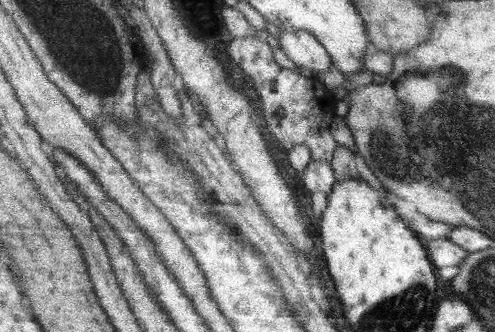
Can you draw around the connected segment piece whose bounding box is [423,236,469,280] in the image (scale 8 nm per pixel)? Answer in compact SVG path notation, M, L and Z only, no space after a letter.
M423 236L429 256L438 274L442 278L450 279L458 273L458 266L469 252L455 244L451 239L427 240Z

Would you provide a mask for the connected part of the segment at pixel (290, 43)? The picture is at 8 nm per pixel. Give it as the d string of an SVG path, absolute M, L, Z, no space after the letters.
M305 29L280 31L280 48L295 64L309 68L314 75L333 64L327 49Z

